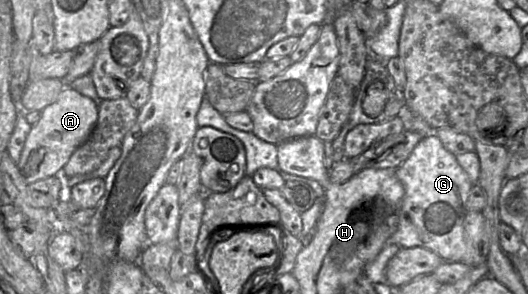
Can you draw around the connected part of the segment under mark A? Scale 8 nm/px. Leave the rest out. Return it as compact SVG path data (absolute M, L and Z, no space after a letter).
M66 86L59 94L55 102L41 111L39 121L32 125L26 138L17 168L27 184L38 180L60 175L63 167L68 162L73 152L81 146L92 134L98 118L98 103L93 99L80 94L76 90Z

